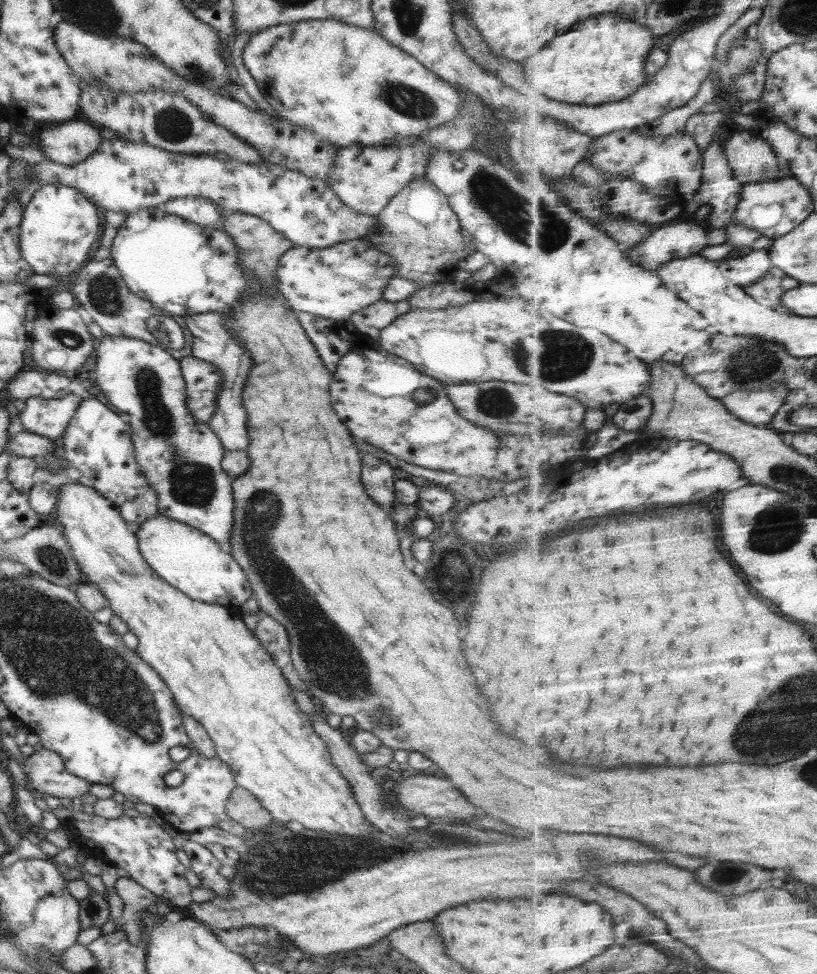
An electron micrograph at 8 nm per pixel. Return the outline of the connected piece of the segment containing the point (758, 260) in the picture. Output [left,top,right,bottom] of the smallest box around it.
[721,250,774,288]

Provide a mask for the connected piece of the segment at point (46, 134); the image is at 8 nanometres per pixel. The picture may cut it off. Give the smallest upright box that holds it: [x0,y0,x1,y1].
[37,117,104,166]

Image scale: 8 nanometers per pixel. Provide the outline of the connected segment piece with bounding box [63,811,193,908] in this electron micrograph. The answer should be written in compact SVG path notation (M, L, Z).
M79 811L72 812L63 824L88 856L114 864L116 868L122 868L128 872L131 880L146 888L151 894L167 900L178 908L188 908L193 902L191 898L193 888L186 880L188 869L176 857L177 849L172 843L174 842L172 836L154 819L146 815L106 818L96 813L87 814Z

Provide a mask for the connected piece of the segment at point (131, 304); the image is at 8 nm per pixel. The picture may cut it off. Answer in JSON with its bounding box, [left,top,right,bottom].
[70,209,164,347]

